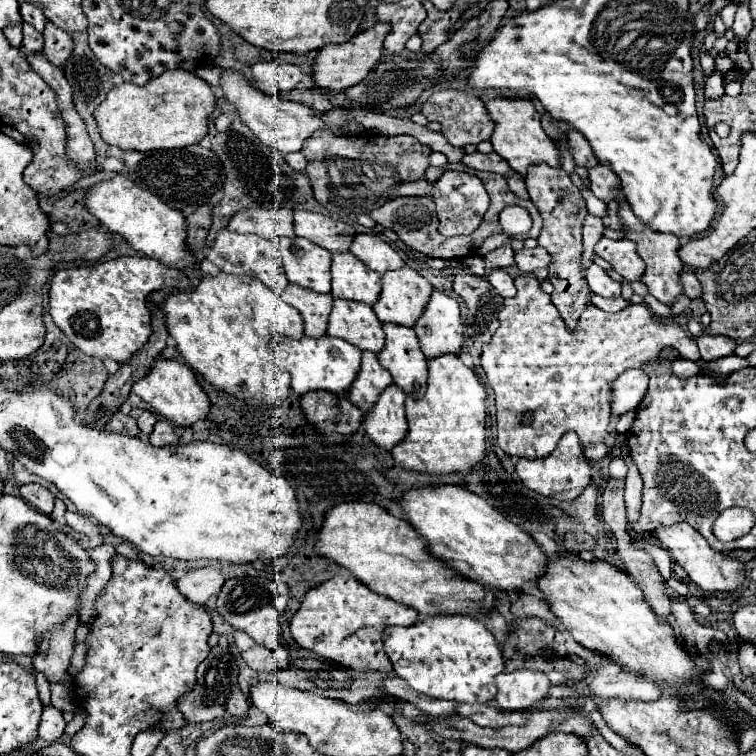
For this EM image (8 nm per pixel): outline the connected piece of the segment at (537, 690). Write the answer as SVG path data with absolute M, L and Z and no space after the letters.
M515 669L511 673L503 671L501 675L495 677L495 683L497 683L495 701L505 711L529 709L537 705L537 701L547 697L547 691L551 687L545 673L531 669Z

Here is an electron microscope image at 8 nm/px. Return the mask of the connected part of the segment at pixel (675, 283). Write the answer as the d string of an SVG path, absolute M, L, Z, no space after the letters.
M617 191L617 201L621 203L621 209L619 209L619 217L623 219L623 231L627 233L627 239L633 239L637 243L637 253L641 255L641 259L645 261L647 269L641 277L641 281L649 287L649 293L659 299L661 303L665 305L673 305L677 301L679 295L683 295L683 285L681 285L681 271L683 271L683 261L679 259L677 255L677 249L679 249L679 237L673 235L673 233L659 233L659 231L651 231L643 221L639 221L635 217L635 213L629 209L629 203L625 201L625 197L621 195L621 191Z

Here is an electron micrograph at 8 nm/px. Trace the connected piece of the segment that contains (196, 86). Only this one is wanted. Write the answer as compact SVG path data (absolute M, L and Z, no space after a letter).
M175 69L153 77L145 85L121 83L109 91L105 101L95 109L99 133L107 145L115 145L123 151L155 151L155 149L179 149L199 143L207 135L207 119L213 111L213 89L197 75Z

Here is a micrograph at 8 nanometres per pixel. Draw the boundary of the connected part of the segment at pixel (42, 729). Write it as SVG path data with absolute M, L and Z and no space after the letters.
M47 705L43 709L43 715L41 715L41 723L39 723L39 737L47 743L55 743L63 731L65 731L65 719L63 719L63 713L53 707L53 705Z

